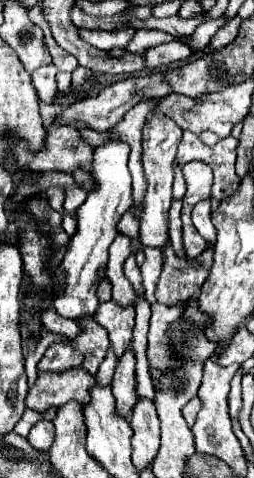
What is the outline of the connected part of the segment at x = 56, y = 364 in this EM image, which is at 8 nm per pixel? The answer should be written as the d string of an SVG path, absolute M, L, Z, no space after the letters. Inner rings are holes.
M54 343L48 347L42 361L38 363L38 373L68 371L72 367L78 367L82 363L82 359L84 357L70 343Z

